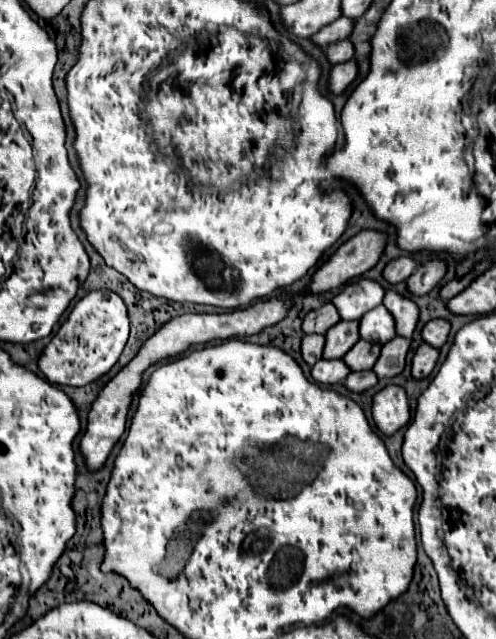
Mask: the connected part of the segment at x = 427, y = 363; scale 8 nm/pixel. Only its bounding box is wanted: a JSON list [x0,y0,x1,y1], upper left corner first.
[412,343,440,379]

